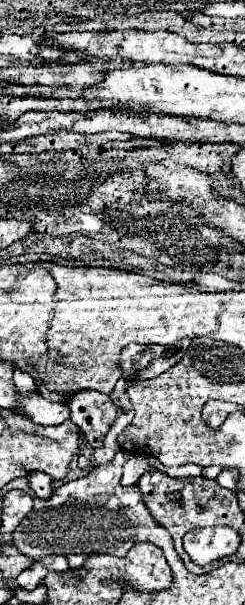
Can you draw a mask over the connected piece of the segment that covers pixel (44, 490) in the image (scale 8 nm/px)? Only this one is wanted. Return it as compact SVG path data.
M35 471L35 473L29 473L27 479L29 479L29 485L39 499L49 499L53 495L53 487L51 487L53 479L47 473Z

